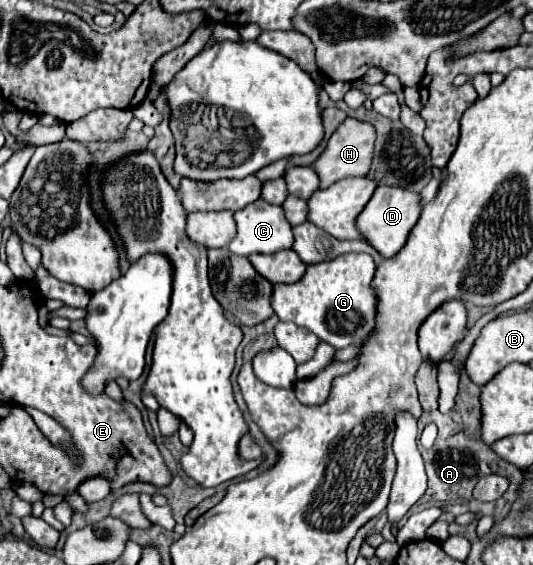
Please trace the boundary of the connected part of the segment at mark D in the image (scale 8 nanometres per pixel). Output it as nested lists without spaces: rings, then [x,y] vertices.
[[[376,187],[372,199],[366,203],[366,207],[362,209],[362,213],[358,215],[358,231],[362,235],[362,239],[372,245],[382,259],[394,257],[406,243],[410,229],[416,225],[418,217],[420,217],[420,195],[406,191],[406,189],[394,189],[394,187]]]

